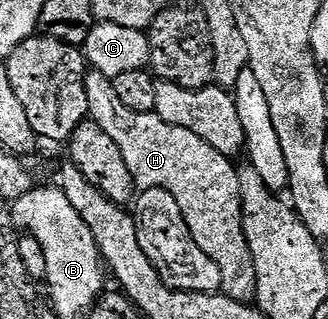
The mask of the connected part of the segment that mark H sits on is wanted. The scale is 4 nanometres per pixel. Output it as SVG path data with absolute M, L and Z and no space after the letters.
M94 70L88 71L86 76L86 98L87 98L87 112L88 117L94 121L95 124L101 126L101 130L108 134L109 138L113 139L113 142L117 143L117 146L121 149L121 154L124 155L125 164L129 168L130 174L134 178L136 189L143 191L145 189L167 189L173 198L177 201L177 206L181 209L182 217L187 220L187 225L191 231L191 237L193 242L197 242L197 246L201 246L201 250L205 250L205 254L209 254L209 258L213 258L213 262L217 262L217 266L221 270L223 275L222 291L234 300L242 300L244 302L254 301L255 291L257 290L257 266L253 266L253 254L249 250L249 242L245 238L245 230L243 229L243 199L241 198L241 182L239 181L239 174L236 165L225 155L224 152L218 152L214 150L213 146L205 142L189 130L187 127L177 127L172 124L163 122L162 119L155 113L143 113L139 111L130 110L129 106L125 106L121 98L118 97L114 81L101 72Z

